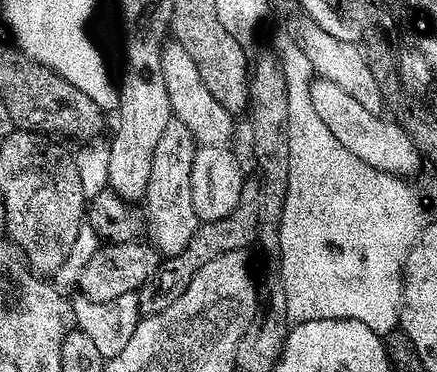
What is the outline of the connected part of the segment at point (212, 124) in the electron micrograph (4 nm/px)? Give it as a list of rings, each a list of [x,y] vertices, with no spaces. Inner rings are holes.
[[[169,39],[160,49],[160,66],[175,123],[190,130],[197,145],[227,145],[232,136],[233,113],[227,112],[222,102],[218,102],[218,98],[214,98],[214,94],[206,90],[206,82],[202,82],[202,74],[198,74],[194,58],[190,58],[190,54],[182,50],[179,42]]]

